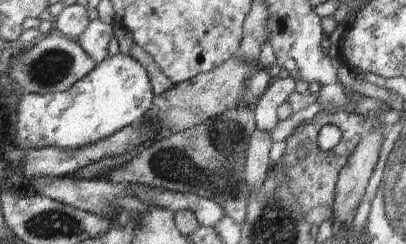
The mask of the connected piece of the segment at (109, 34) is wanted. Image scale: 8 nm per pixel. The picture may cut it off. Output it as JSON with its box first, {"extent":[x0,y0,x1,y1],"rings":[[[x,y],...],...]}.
{"extent":[77,19,113,65],"rings":[[[100,19],[90,21],[83,34],[77,38],[81,48],[87,52],[98,65],[108,57],[107,47],[113,37],[113,25],[101,22]]]}

